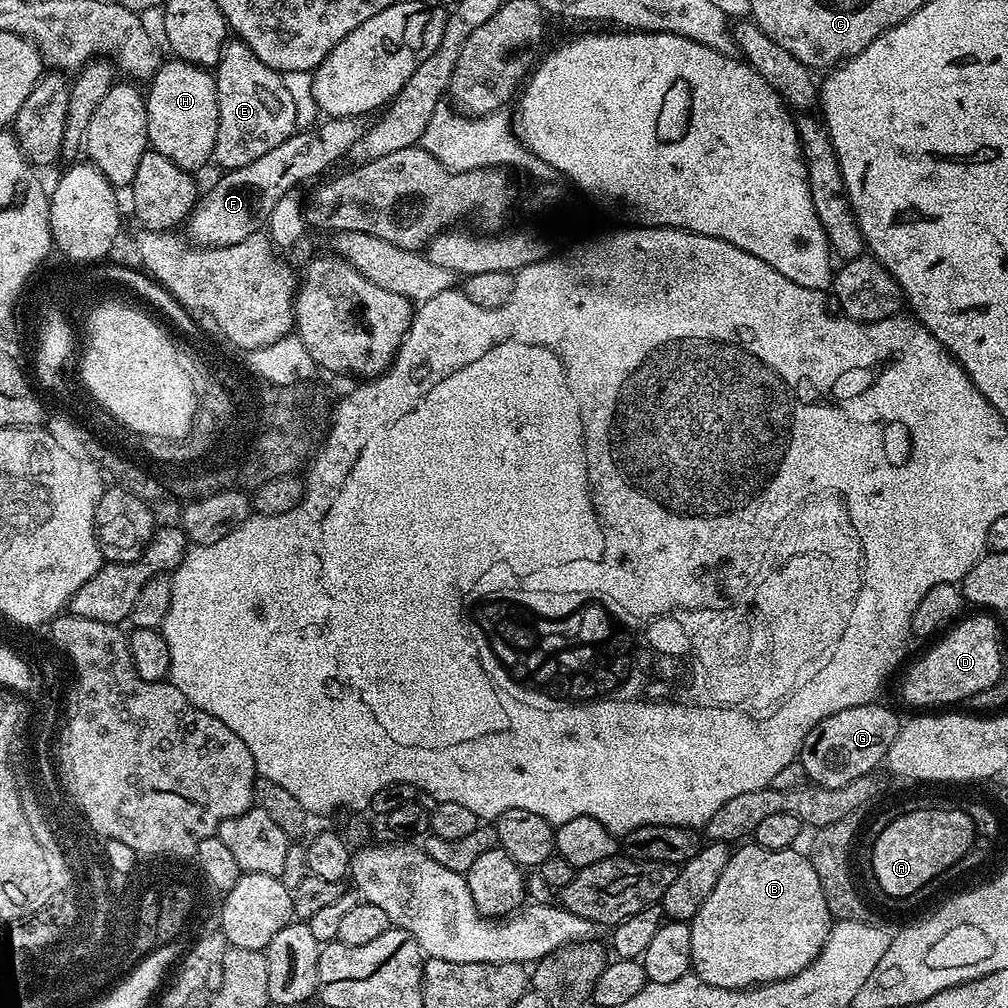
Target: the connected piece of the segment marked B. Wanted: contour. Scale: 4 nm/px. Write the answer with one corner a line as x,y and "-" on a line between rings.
754,842
740,847
733,851
730,862
726,862
726,870
722,870
722,878
718,878
718,886
710,890
710,898
702,902
702,910
698,910
690,922
691,971
702,982
719,988
755,988
806,970
806,966
818,958
828,930
834,923
834,917
826,906
822,882
818,882
818,874
805,853
803,856
796,852
795,847
771,852

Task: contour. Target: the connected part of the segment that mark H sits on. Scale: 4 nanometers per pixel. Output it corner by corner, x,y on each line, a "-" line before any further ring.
168,58
161,63
147,87
148,142
151,151
162,154
162,158
170,158
174,166
195,173
196,168
213,159
214,142
218,138
218,94
215,75
198,64
191,64
179,58

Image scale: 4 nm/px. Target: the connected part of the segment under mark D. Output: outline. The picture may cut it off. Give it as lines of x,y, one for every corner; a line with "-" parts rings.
991,615
972,616
961,619
955,626
947,629
935,641
936,645
909,670
904,676
904,700
908,704
913,704
916,710
932,710
935,704
948,704
944,706
956,706
959,700
971,701
974,694
994,686
998,682
1001,672
1005,671
1006,664
1000,657
1000,632
996,629
996,624
991,620

